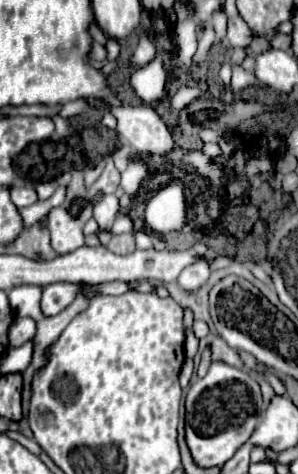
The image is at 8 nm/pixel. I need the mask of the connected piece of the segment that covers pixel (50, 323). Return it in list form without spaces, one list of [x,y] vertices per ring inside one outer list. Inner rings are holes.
[[[76,296],[76,300],[74,300],[64,312],[60,312],[58,316],[52,316],[52,318],[40,316],[40,318],[36,320],[38,332],[36,332],[36,336],[34,336],[34,360],[32,360],[32,364],[28,366],[28,370],[24,372],[24,404],[26,404],[28,398],[30,398],[28,386],[30,386],[32,374],[34,374],[40,366],[46,364],[46,350],[48,350],[48,346],[60,336],[60,332],[68,326],[68,322],[70,322],[78,312],[82,312],[84,308],[88,308],[88,302],[90,302],[88,296]]]

